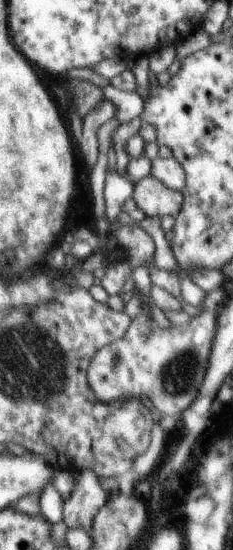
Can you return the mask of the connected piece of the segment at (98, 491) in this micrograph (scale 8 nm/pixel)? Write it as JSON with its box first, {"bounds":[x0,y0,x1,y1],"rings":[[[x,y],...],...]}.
{"bounds":[63,469,106,529],"rings":[[[84,469],[74,474],[74,489],[63,503],[63,521],[68,529],[90,527],[95,515],[106,505],[106,493],[100,479],[92,471]]]}

